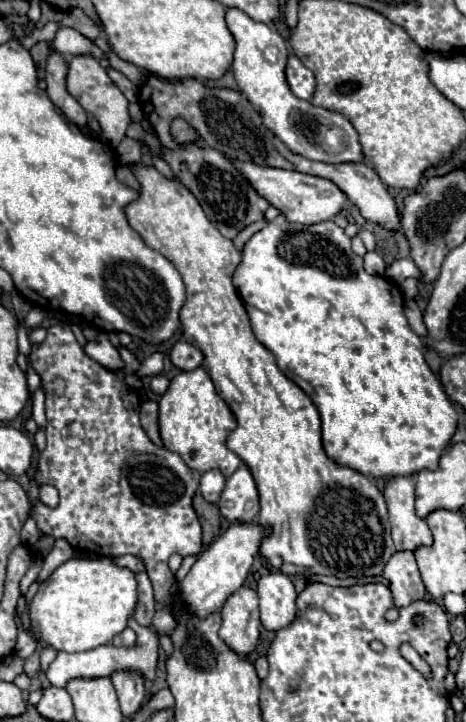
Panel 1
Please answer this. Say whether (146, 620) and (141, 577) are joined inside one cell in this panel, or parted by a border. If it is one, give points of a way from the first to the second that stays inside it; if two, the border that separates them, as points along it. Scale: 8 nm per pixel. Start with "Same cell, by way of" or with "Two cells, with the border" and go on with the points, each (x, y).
Same cell, by way of (149, 615)

